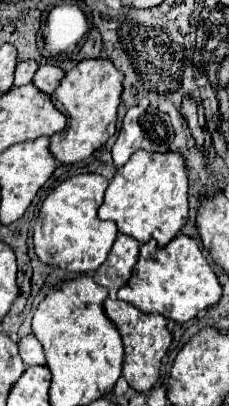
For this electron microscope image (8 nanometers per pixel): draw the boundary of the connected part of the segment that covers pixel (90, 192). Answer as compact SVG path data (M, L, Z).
M79 174L61 182L45 198L33 230L35 254L41 262L79 274L95 272L103 264L117 236L117 226L97 218L97 210L103 204L107 186L109 180L99 174Z

